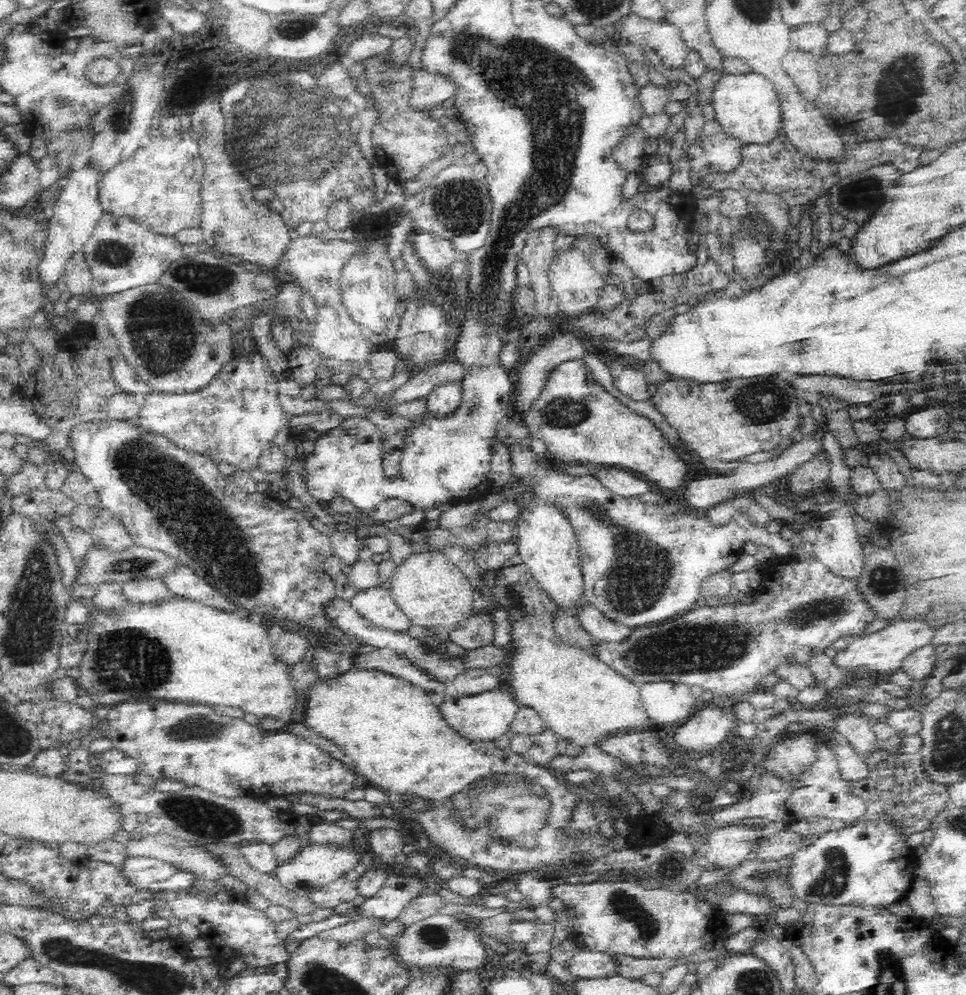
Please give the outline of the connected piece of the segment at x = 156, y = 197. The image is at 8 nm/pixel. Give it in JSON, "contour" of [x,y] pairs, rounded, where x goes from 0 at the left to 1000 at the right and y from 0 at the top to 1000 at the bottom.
{"contour":[[[192,130],[182,137],[166,137],[148,144],[149,149],[146,147],[135,159],[126,160],[107,175],[102,201],[109,213],[138,219],[158,235],[180,238],[186,231],[207,226],[212,160],[205,151],[201,130]]]}

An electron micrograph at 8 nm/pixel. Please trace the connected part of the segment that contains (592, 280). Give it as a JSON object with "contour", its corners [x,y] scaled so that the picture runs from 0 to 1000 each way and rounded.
{"contour":[[[590,249],[586,253],[580,253],[573,257],[573,262],[569,267],[569,283],[572,290],[577,293],[579,312],[587,321],[598,320],[602,317],[609,317],[616,314],[621,294],[627,283],[625,277],[617,272],[611,262],[609,256],[600,250]]]}

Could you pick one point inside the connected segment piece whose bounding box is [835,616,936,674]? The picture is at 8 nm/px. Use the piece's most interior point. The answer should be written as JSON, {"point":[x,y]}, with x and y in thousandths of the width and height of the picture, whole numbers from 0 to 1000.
{"point":[916,653]}

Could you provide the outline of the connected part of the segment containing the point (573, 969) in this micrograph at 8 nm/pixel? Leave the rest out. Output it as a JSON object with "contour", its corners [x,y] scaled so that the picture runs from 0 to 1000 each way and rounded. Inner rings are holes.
{"contour":[[[605,952],[590,959],[585,973],[590,979],[601,984],[629,983],[639,980],[640,964],[636,960]]]}

